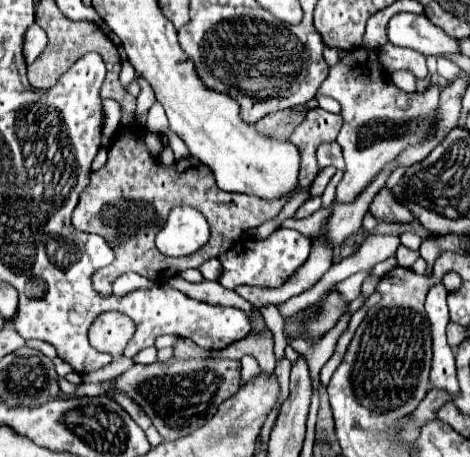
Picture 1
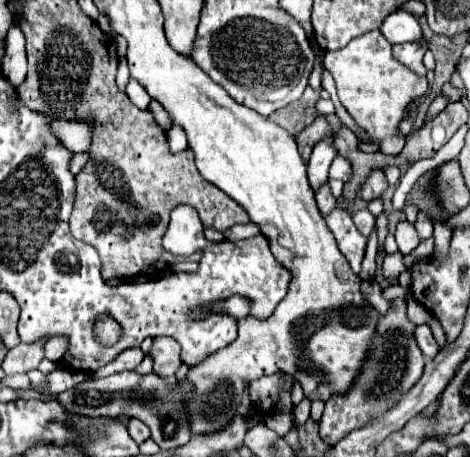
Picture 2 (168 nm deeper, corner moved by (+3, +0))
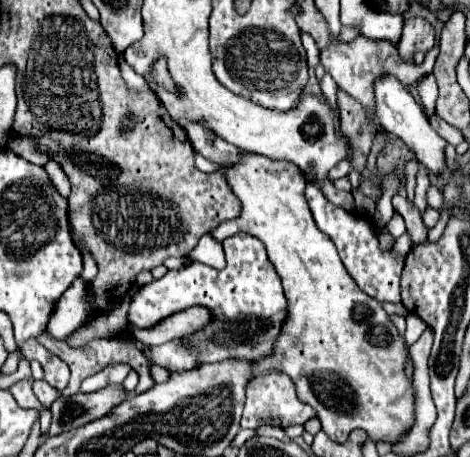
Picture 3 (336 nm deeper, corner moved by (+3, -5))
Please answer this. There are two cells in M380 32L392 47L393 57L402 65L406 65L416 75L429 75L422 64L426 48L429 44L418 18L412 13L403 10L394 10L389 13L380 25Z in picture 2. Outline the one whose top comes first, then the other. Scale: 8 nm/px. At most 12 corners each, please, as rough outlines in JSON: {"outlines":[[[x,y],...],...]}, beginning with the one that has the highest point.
{"outlines":[[[389,13],[380,32],[391,45],[409,42],[427,48],[418,18]],[[402,43],[393,57],[416,75],[429,75],[422,64],[426,47]]]}

